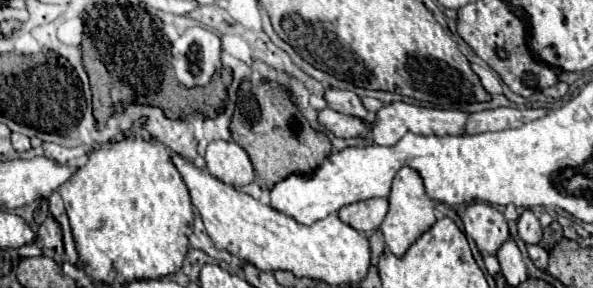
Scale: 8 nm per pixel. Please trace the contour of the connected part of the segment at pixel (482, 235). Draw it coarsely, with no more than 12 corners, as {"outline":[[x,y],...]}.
{"outline":[[488,203],[464,211],[464,231],[482,255],[508,241],[504,215]]}

